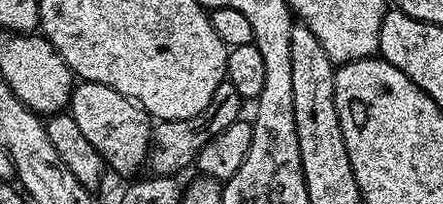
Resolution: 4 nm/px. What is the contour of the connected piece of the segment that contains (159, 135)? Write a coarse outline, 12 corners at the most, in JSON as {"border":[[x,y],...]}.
{"border":[[226,81],[190,119],[154,122],[148,170],[157,177],[196,164],[199,149],[242,118]]}

